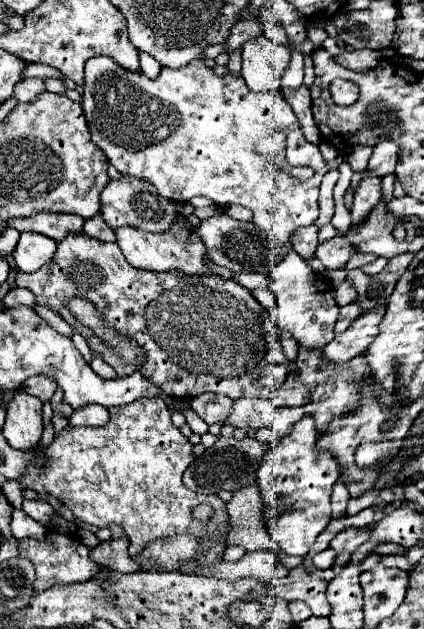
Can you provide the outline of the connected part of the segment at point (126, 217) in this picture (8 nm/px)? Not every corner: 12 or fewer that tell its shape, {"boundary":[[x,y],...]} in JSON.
{"boundary":[[132,175],[110,179],[100,215],[112,227],[166,231],[176,203]]}

